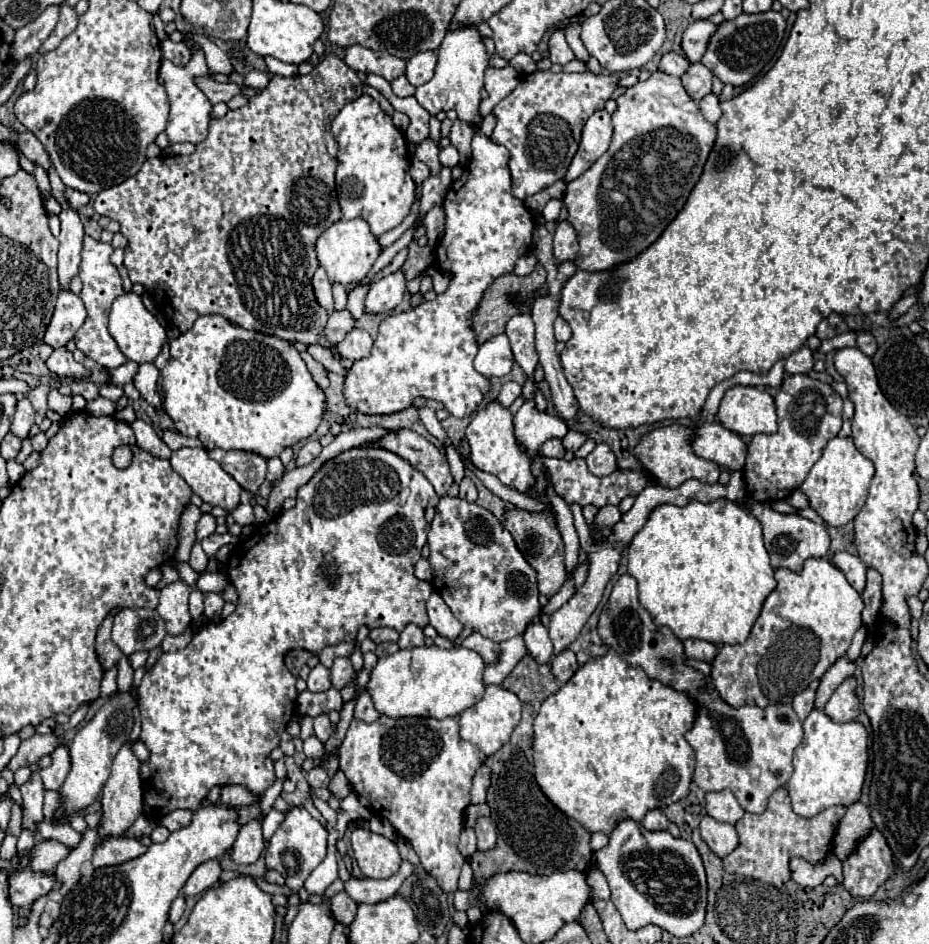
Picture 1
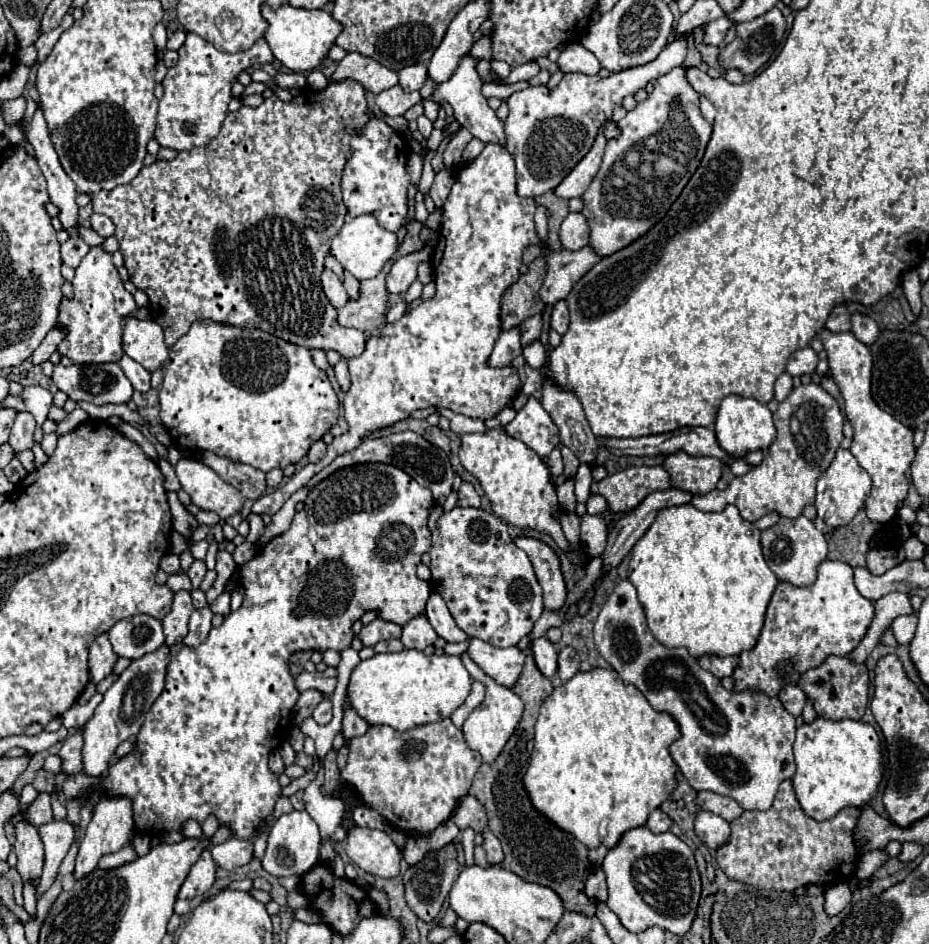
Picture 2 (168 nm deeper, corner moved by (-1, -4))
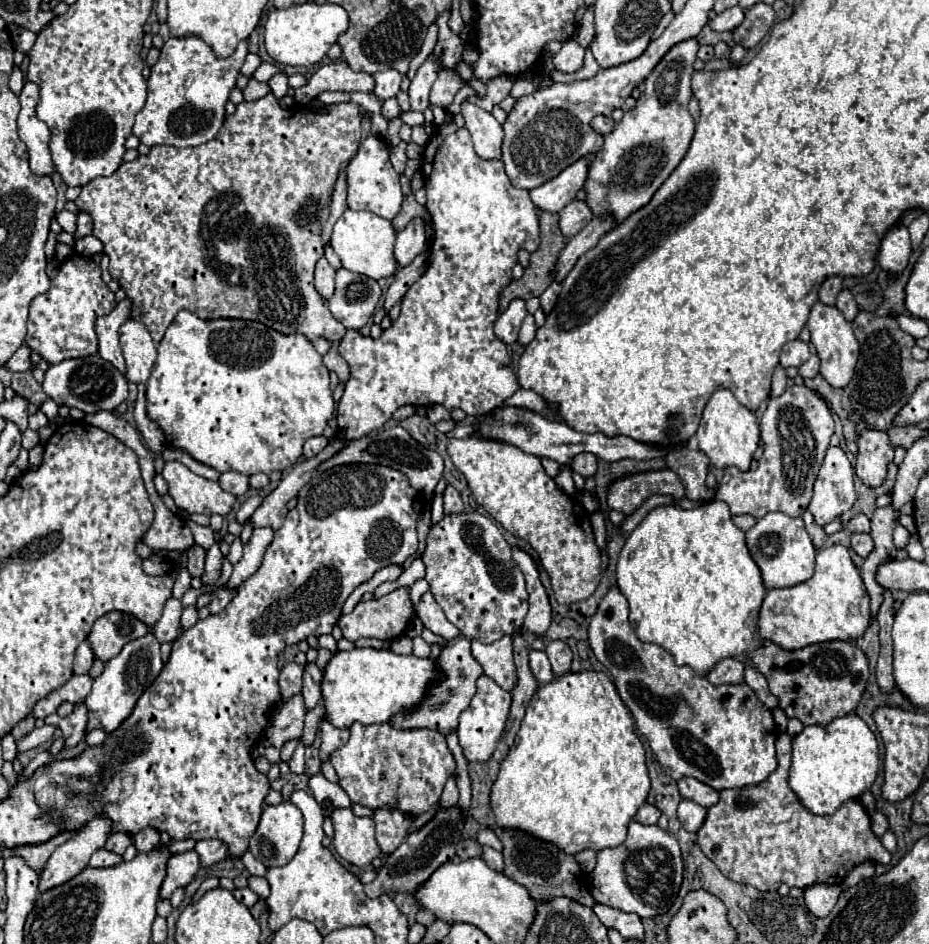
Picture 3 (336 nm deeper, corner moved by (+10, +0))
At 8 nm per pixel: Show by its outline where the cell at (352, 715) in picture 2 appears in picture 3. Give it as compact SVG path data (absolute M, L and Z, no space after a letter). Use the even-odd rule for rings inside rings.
M323 720L321 722L321 748L319 748L319 758L321 764L331 758L331 752L341 748L349 740L349 730L347 728L335 728L331 722Z

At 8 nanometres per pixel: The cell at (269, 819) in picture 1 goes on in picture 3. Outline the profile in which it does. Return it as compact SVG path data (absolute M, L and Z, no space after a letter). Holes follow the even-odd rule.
M247 852L247 854L241 858L241 862L243 862L245 868L249 870L249 874L253 874L253 876L265 876L265 872L267 872L267 868L265 868L261 862L257 862L251 852Z

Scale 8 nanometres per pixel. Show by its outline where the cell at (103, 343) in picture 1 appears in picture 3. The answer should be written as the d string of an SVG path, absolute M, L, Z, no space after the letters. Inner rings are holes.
M75 254L67 262L59 266L57 276L51 278L51 288L45 294L39 294L29 304L29 322L27 322L27 338L25 346L33 352L39 352L47 364L59 364L67 358L85 358L97 354L97 334L95 334L95 318L109 314L115 308L115 296L101 280L101 268L91 258Z

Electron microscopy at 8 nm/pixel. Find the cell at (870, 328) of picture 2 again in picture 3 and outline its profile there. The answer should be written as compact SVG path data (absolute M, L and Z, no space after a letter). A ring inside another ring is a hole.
M841 290L841 292L839 292L835 306L841 310L841 314L843 314L849 322L851 322L851 320L857 316L857 312L859 312L857 302L855 302L855 298L853 298L853 294L851 294L849 290Z

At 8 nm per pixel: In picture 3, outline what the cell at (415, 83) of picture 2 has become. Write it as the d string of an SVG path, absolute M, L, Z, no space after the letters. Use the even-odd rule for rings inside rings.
M385 70L385 72L377 72L373 76L375 80L375 88L373 88L373 94L379 98L379 100L387 100L387 98L393 98L397 96L399 92L399 84L401 84L401 74L397 70Z

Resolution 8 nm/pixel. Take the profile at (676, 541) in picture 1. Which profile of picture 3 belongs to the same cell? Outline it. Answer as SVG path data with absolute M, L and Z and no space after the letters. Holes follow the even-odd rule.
M713 500L713 502L707 502L705 506L691 508L691 510L685 510L681 506L659 506L659 508L651 510L643 518L643 522L625 540L625 546L623 546L623 550L619 554L619 562L617 562L617 586L623 592L623 596L629 600L629 622L633 626L637 638L641 642L651 642L651 644L661 646L663 650L673 654L673 658L675 658L675 662L679 662L679 666L691 666L699 676L705 676L723 658L741 658L757 642L757 636L759 636L757 620L759 620L759 610L761 610L767 590L763 586L761 572L745 546L745 534L731 522L731 512L725 502Z

